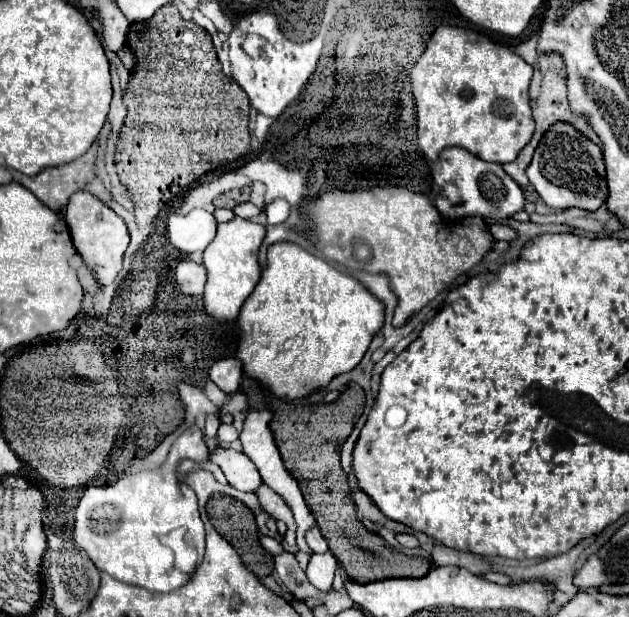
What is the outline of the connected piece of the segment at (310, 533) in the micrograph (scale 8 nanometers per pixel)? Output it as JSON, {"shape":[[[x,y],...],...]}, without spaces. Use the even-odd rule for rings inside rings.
{"shape":[[[317,526],[305,532],[305,540],[307,540],[307,544],[309,544],[309,548],[311,548],[313,552],[323,554],[323,552],[327,552],[327,550],[329,550],[329,548],[327,548],[327,542],[325,542],[325,538],[321,536],[321,532],[319,532],[319,528],[317,528]]]}

